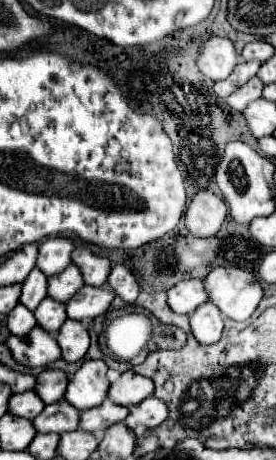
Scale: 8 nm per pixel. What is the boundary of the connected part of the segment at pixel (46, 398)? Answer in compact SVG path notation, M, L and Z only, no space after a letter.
M44 369L38 375L38 383L36 383L36 391L42 397L42 401L46 405L56 403L58 399L62 399L62 393L66 393L66 385L68 385L68 375L60 369Z

